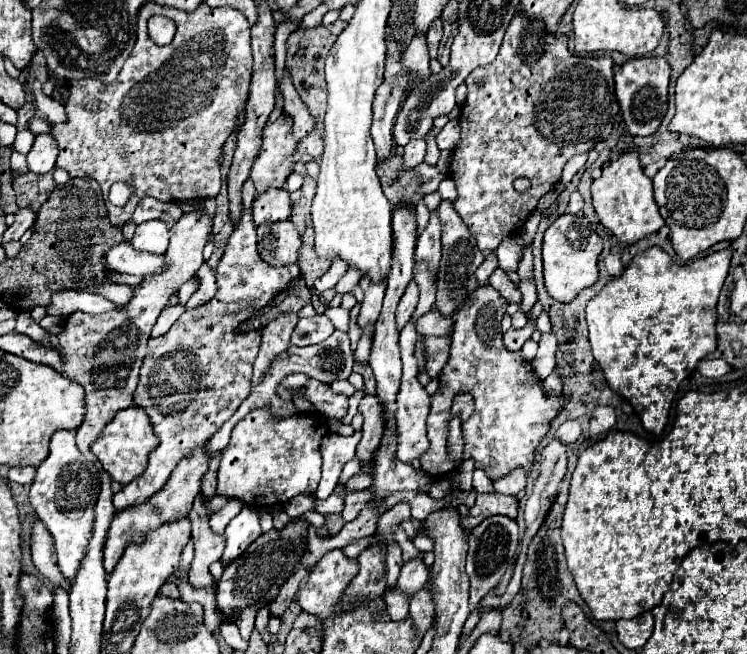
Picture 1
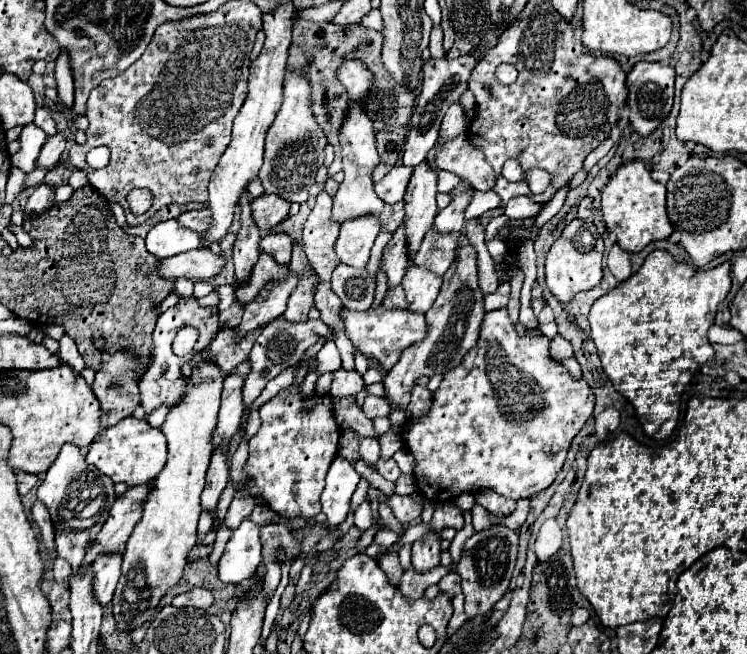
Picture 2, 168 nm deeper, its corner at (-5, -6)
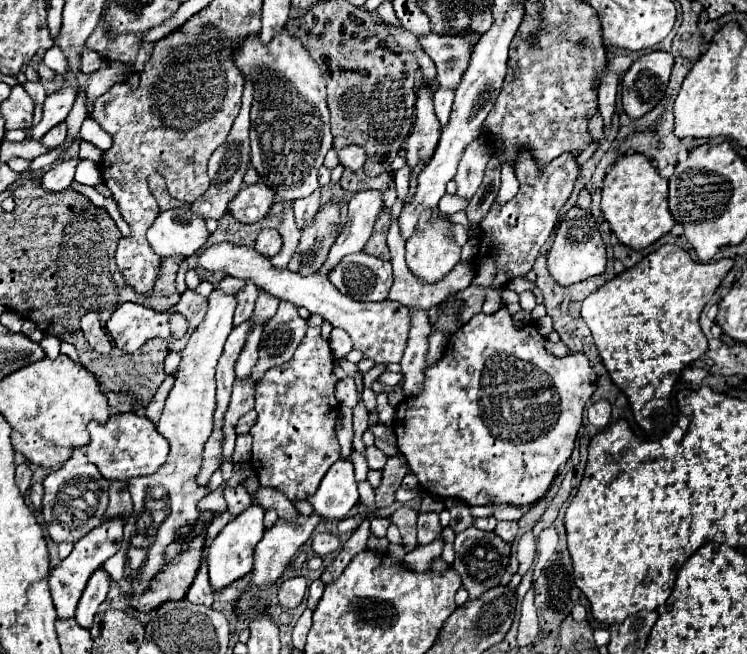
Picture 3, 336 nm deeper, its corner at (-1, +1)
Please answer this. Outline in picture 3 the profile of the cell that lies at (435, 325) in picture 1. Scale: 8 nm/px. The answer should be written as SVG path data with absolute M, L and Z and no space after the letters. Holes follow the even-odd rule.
M221 242L205 248L197 256L197 266L209 272L225 272L235 278L251 278L255 284L269 294L293 302L297 306L305 306L311 314L319 314L329 320L333 326L341 326L349 338L353 340L353 348L363 354L363 358L371 358L375 364L399 362L403 350L407 346L407 336L411 330L411 310L399 302L383 300L383 302L357 302L349 296L341 294L329 280L327 274L315 272L309 276L295 274L291 270L277 270L271 266L269 258L255 252L251 246L237 246L231 242Z

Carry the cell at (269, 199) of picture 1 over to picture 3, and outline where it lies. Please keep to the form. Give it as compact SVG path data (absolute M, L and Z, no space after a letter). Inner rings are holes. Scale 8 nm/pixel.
M263 182L245 186L229 204L229 212L243 224L263 220L271 206L275 204L275 192L267 188Z

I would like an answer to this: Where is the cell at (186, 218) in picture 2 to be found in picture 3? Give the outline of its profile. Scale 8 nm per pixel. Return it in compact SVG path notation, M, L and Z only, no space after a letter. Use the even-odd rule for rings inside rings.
M247 78L245 80L245 88L243 88L243 106L241 112L229 132L229 138L225 140L225 144L221 144L219 150L215 150L209 158L209 176L217 176L217 182L211 184L211 188L191 204L191 212L195 212L199 218L203 220L221 220L221 216L227 212L227 206L231 202L231 196L235 196L241 190L241 182L243 182L243 174L249 166L251 160L251 150L249 150L249 110L251 110L251 102L255 96L255 84L251 84L253 80Z

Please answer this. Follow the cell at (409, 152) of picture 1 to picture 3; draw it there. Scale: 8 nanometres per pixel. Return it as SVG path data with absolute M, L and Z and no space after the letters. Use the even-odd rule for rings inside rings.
M361 190L357 192L349 204L347 204L347 220L343 224L341 234L337 236L335 244L329 250L329 256L321 268L321 272L327 272L335 268L335 264L353 252L361 252L367 244L375 220L383 208L383 190Z

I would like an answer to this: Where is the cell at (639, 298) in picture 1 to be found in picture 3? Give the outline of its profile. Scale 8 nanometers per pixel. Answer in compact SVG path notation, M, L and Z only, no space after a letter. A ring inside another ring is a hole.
M665 244L583 300L581 316L593 334L595 346L605 368L609 370L609 376L627 394L637 424L651 436L663 436L673 426L669 402L671 390L681 376L681 370L707 352L707 338L701 332L699 314L731 268L731 258L723 258L719 262L695 262L683 248Z

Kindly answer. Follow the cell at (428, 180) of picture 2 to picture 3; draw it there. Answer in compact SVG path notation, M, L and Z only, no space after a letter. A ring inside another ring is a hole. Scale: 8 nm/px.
M427 86L419 88L417 102L415 102L415 124L407 138L407 166L411 168L411 174L417 164L427 164L437 148L439 142L439 122L433 112L433 90Z

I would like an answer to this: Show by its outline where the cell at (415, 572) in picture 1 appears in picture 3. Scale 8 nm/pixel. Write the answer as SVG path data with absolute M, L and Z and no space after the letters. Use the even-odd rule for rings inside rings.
M427 512L421 514L417 520L417 542L419 546L431 544L433 540L437 540L441 536L441 524L439 524L439 516L435 512Z

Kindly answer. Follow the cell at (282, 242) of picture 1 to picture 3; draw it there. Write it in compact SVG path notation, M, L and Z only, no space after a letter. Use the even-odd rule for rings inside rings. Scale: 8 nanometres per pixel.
M263 230L259 236L257 236L257 242L255 242L255 250L263 256L275 256L283 246L283 238L277 230Z

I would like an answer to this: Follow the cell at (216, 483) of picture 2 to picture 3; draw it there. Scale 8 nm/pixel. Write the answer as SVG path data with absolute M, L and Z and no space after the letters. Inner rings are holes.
M235 380L233 384L233 394L229 408L223 416L223 442L221 442L221 462L231 460L233 450L235 450L235 424L237 420L253 408L253 396L255 396L255 386L251 380Z

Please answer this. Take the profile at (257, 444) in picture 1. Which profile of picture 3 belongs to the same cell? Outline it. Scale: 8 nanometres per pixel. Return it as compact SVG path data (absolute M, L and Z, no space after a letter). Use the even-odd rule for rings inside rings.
M313 314L309 318L307 334L295 350L295 356L287 364L267 370L255 392L257 422L251 428L251 466L261 486L283 492L291 502L309 500L329 466L341 458L335 436L339 402L333 392L337 378L331 374L335 358L329 342L321 338L321 322L321 316Z

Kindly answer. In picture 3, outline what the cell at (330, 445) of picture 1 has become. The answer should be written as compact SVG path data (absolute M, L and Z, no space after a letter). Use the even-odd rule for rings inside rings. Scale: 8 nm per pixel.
M337 460L327 474L323 476L319 490L311 496L309 504L313 504L315 512L321 518L343 520L347 512L357 504L357 482L353 478L351 460Z

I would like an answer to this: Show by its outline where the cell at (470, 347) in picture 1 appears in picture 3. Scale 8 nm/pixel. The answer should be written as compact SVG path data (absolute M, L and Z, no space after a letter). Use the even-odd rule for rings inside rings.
M501 306L495 314L479 312L467 324L463 324L463 328L459 330L459 336L455 336L455 340L451 340L451 344L447 344L447 350L445 350L443 358L439 360L439 364L425 370L423 392L411 400L403 400L395 410L393 430L397 436L397 446L399 446L399 452L407 458L409 470L417 476L421 490L425 490L427 494L433 494L433 496L441 496L441 498L459 498L469 506L477 506L477 504L483 506L489 500L495 500L497 504L523 506L523 504L533 504L545 496L553 478L557 476L559 466L565 464L573 452L575 436L581 426L581 416L583 416L585 404L589 402L589 398L595 392L595 380L597 380L585 354L569 354L565 358L557 358L545 350L545 344L547 344L547 338L539 334L535 324L515 326L513 318L505 306Z

